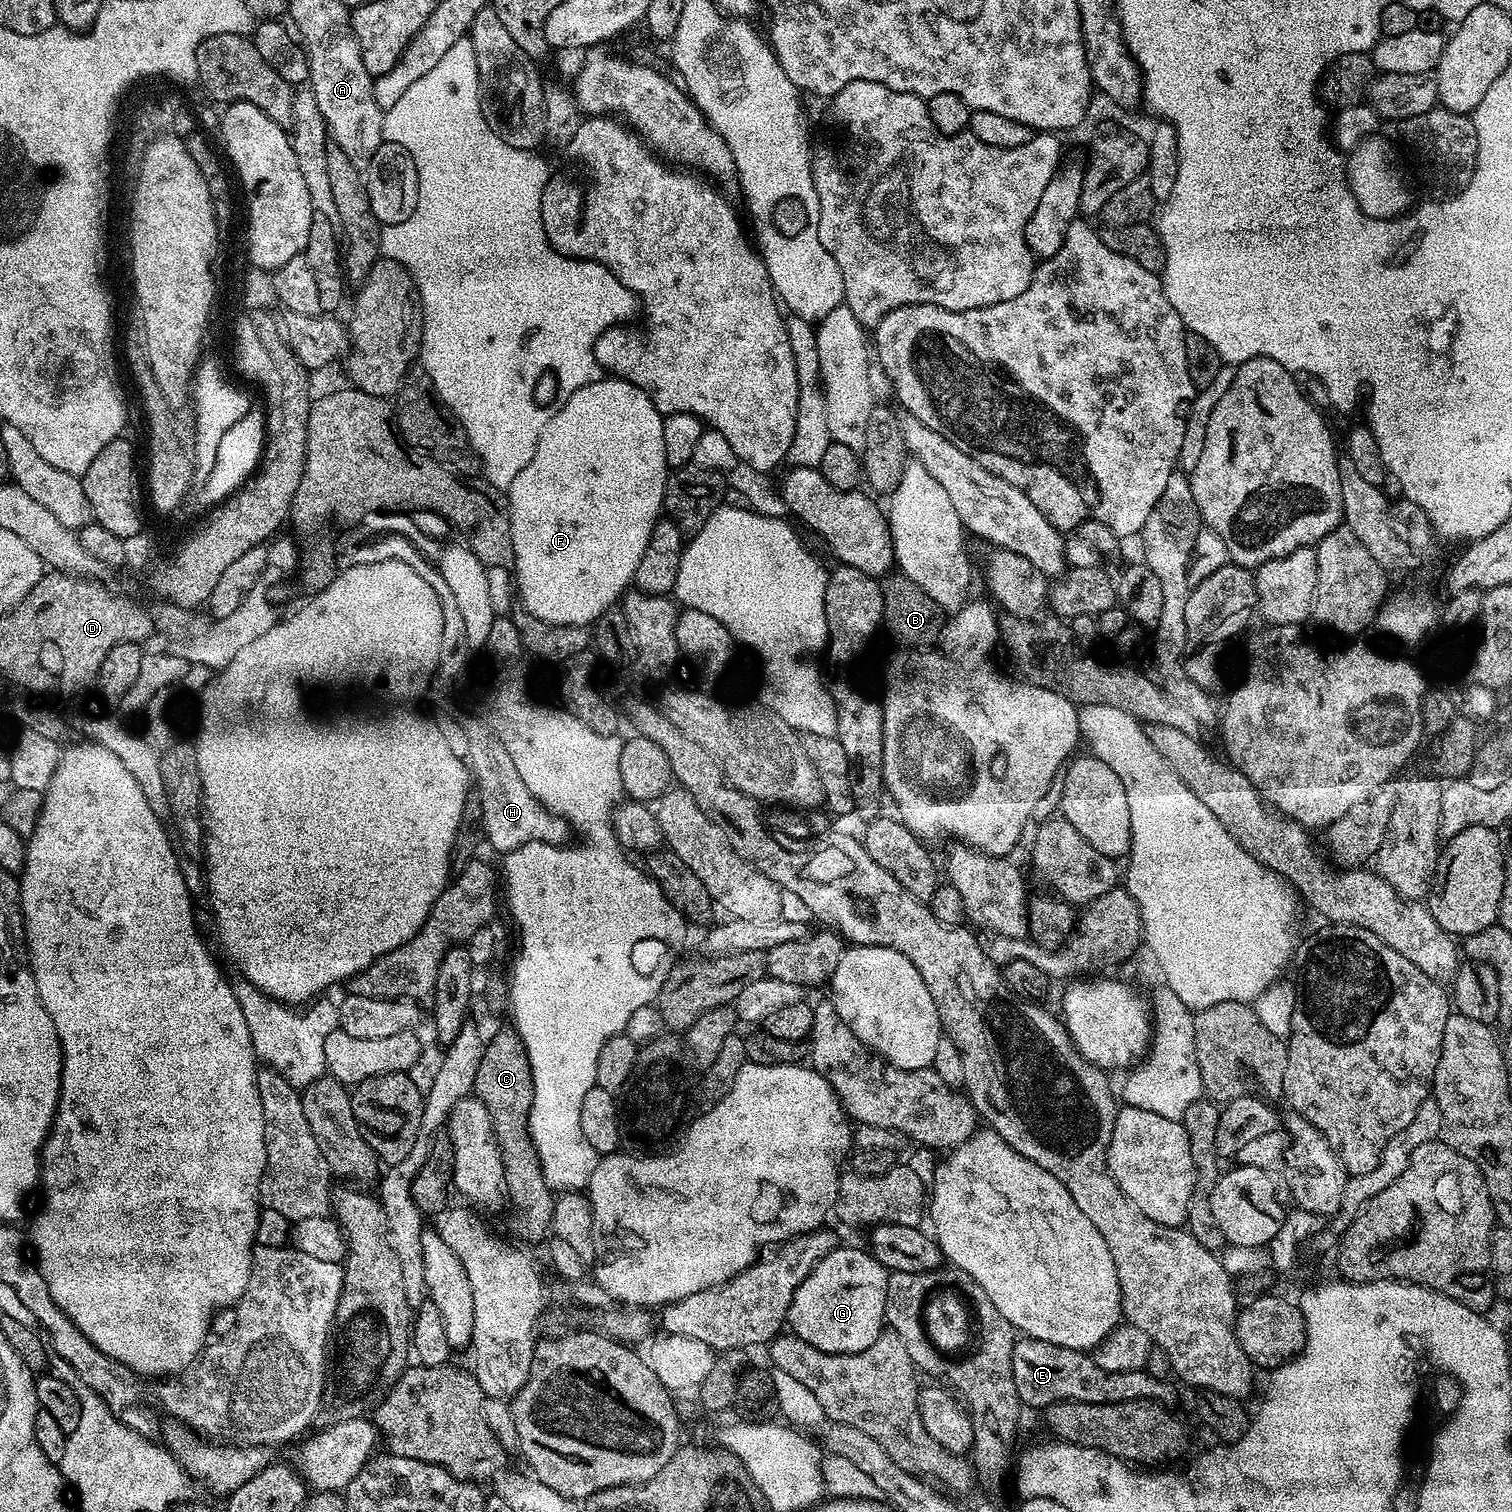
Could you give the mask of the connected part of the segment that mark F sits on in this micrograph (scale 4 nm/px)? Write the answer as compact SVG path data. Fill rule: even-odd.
M601 378L592 384L574 390L566 403L546 422L542 434L538 438L538 446L534 450L534 458L514 478L514 482L506 490L506 511L512 523L512 541L516 563L516 584L520 587L519 603L534 618L542 618L551 624L583 624L591 625L597 621L608 608L613 607L625 595L626 589L633 583L636 567L652 537L652 527L661 519L664 506L664 483L668 481L670 469L666 462L666 446L662 442L662 422L664 416L656 409L654 402L638 386L629 380L619 378Z

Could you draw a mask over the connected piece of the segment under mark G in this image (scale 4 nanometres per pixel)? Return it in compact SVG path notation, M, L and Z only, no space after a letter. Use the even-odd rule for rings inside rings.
M837 1246L833 1252L826 1254L826 1258L822 1258L822 1262L818 1262L818 1266L814 1266L814 1270L808 1275L806 1282L802 1282L802 1286L798 1286L792 1304L788 1308L787 1323L790 1325L791 1335L810 1342L810 1346L823 1352L866 1350L866 1346L874 1343L886 1328L884 1311L886 1310L888 1273L888 1269L879 1264L871 1251L864 1249L863 1252L860 1248Z

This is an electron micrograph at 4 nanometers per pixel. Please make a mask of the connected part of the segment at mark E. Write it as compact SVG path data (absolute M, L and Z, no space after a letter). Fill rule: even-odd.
M1031 1338L1017 1339L1012 1355L1012 1373L1014 1374L1014 1390L1018 1394L1021 1405L1028 1407L1029 1404L1037 1410L1043 1410L1058 1400L1077 1400L1091 1404L1117 1404L1123 1400L1155 1400L1157 1404L1165 1406L1175 1405L1176 1400L1175 1390L1166 1381L1151 1376L1151 1371L1107 1372L1092 1360L1088 1352L1075 1352L1066 1346L1054 1346L1050 1342Z

